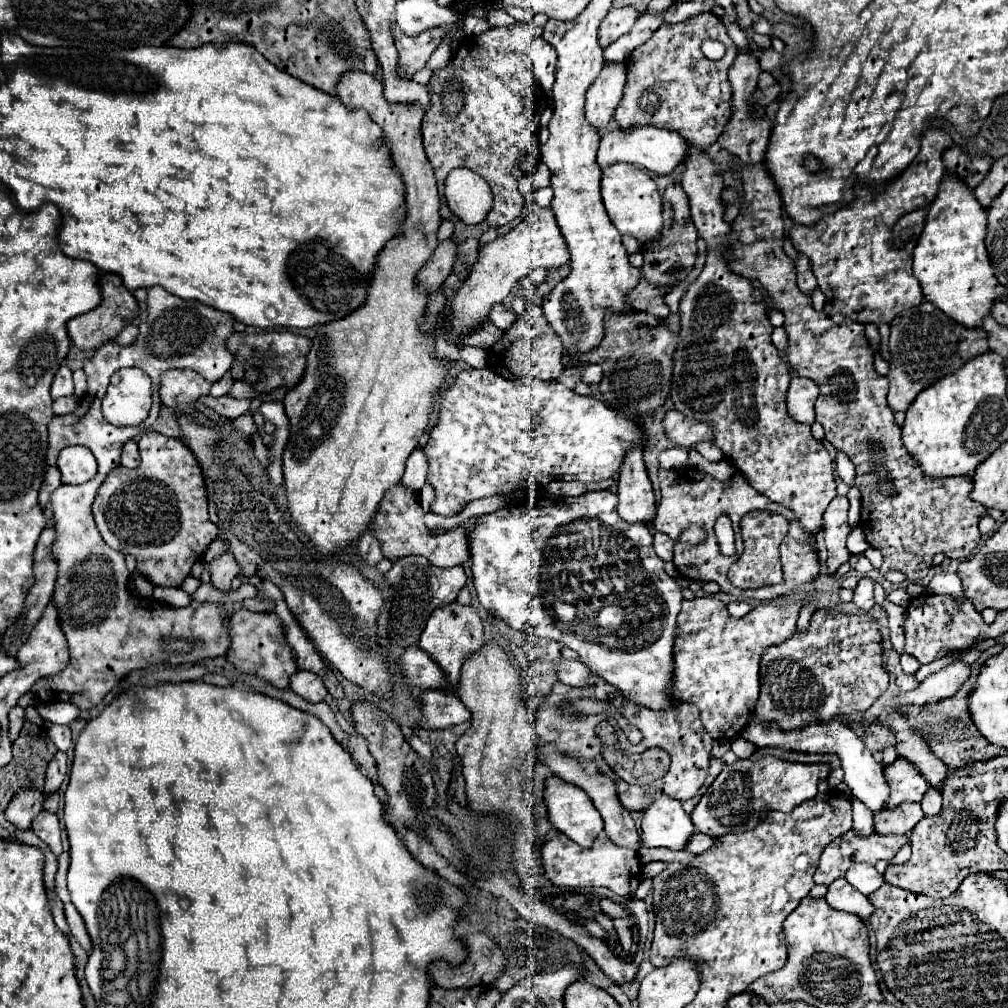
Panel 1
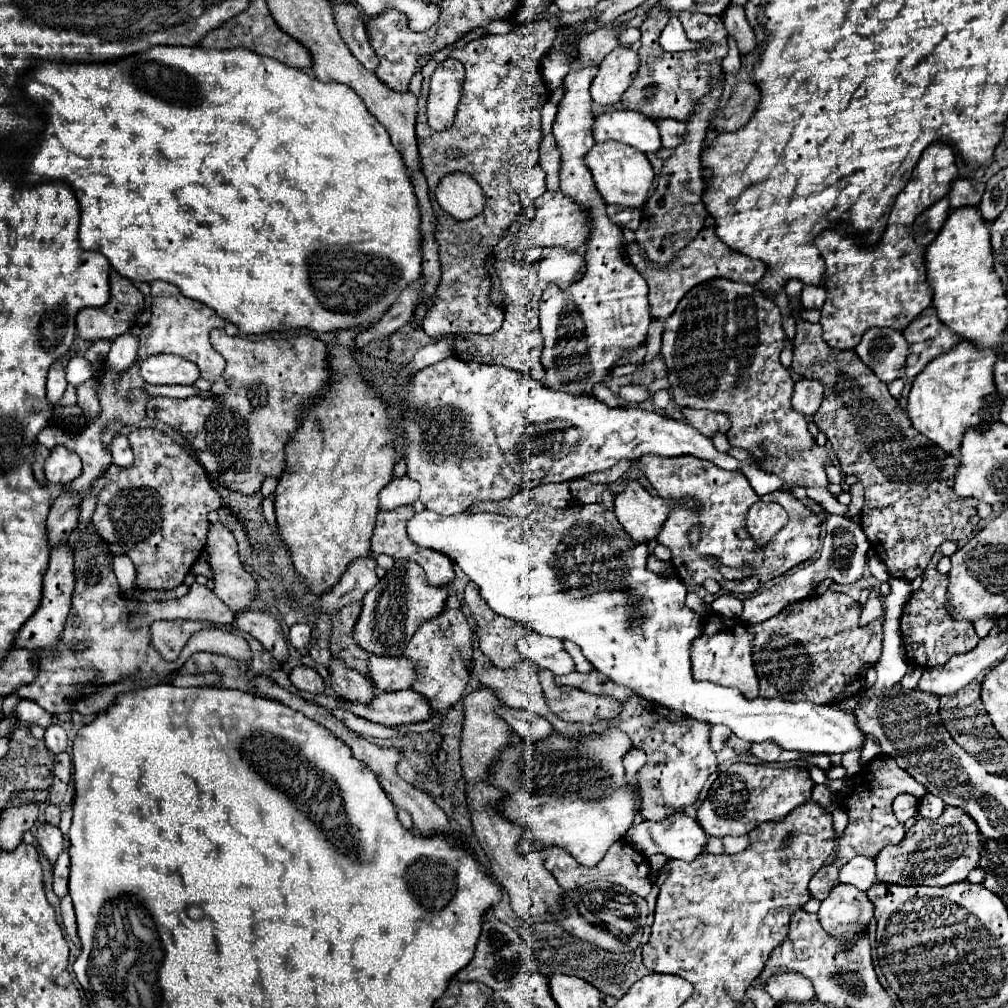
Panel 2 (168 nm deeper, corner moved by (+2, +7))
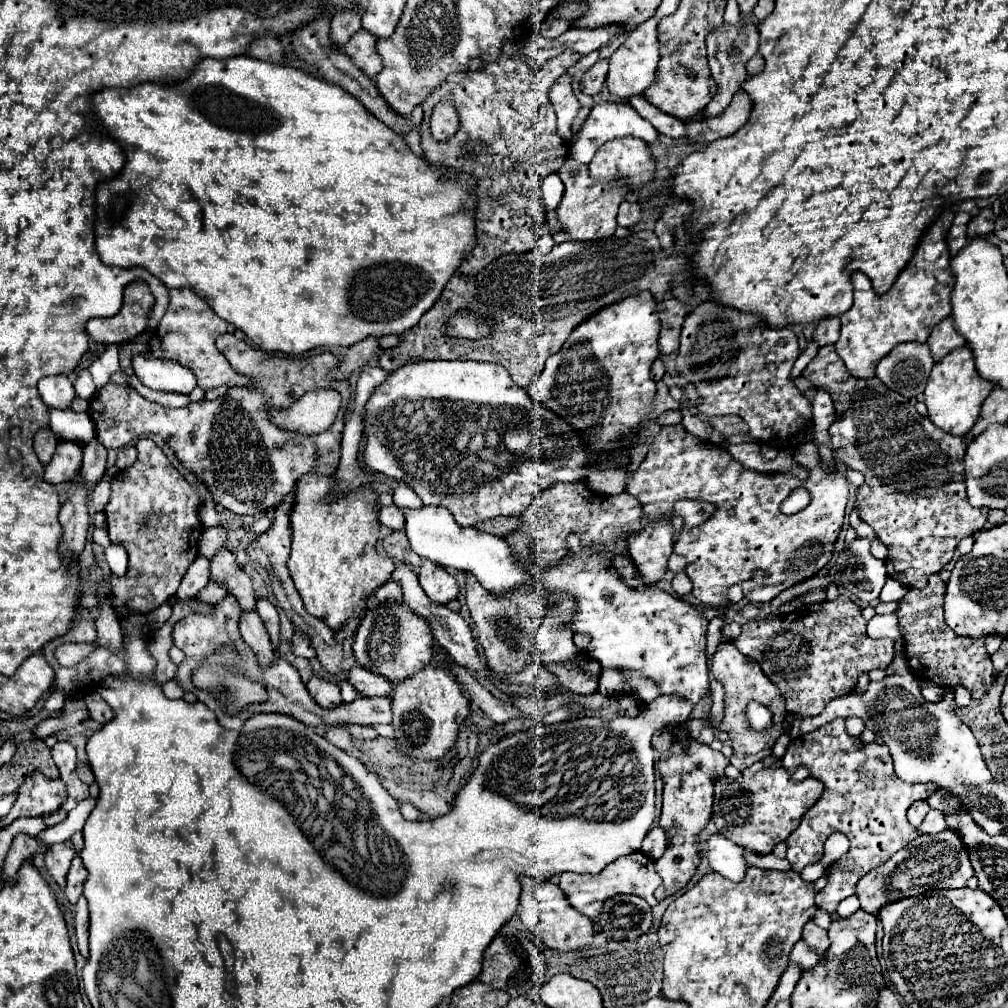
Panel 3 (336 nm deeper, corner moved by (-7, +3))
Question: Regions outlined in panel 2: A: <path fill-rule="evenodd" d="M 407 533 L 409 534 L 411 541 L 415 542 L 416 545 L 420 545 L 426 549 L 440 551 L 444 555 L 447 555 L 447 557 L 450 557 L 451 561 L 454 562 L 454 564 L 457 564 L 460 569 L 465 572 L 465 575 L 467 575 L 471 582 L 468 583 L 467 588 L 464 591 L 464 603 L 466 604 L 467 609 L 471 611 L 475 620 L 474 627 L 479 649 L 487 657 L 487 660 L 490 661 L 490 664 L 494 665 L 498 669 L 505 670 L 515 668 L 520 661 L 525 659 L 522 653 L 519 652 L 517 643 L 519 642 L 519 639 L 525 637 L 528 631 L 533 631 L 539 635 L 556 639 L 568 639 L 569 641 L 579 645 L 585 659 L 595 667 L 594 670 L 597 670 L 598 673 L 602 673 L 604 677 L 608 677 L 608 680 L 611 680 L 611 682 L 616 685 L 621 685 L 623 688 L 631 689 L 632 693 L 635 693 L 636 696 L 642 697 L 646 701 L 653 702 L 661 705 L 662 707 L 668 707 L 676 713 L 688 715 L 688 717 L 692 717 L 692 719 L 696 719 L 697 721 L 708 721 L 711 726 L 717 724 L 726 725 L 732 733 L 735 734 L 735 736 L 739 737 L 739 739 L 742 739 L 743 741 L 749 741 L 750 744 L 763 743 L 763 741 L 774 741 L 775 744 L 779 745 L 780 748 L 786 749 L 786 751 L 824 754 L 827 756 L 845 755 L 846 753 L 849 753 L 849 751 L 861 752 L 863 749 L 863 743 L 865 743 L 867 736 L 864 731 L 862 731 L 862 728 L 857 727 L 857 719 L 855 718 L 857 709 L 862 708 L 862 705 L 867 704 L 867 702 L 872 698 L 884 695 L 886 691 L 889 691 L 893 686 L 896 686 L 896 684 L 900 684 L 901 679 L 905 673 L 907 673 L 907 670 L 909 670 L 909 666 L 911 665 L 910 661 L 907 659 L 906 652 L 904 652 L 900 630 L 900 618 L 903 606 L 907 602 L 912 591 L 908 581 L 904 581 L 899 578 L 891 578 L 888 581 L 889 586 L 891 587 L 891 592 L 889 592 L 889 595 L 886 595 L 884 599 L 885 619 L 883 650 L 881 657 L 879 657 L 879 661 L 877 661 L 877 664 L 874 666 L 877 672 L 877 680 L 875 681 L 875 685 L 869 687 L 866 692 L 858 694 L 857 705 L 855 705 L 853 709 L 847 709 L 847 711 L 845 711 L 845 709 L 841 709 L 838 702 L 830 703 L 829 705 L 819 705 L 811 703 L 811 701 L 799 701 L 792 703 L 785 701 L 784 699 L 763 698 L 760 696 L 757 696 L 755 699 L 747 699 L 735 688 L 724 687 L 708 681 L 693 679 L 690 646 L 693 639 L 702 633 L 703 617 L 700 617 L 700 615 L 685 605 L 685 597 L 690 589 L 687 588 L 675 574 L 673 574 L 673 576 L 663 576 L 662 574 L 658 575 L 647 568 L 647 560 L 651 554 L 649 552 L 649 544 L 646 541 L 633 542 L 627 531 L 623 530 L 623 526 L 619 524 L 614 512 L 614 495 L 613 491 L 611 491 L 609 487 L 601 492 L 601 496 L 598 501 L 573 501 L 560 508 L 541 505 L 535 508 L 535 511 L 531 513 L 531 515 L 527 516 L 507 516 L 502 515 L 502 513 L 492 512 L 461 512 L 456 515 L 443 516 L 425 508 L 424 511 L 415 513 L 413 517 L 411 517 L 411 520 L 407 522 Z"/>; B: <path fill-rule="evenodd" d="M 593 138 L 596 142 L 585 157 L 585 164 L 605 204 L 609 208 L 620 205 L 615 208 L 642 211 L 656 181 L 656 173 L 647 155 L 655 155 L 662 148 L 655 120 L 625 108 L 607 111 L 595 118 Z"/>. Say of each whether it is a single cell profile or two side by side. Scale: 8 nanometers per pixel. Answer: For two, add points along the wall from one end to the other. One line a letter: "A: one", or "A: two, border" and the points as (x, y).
A: two, border (471, 582), (476, 586), (478, 594), (494, 612), (516, 620), (529, 630)
B: two, border (595, 142), (601, 143), (605, 140), (617, 140), (629, 144), (646, 156)

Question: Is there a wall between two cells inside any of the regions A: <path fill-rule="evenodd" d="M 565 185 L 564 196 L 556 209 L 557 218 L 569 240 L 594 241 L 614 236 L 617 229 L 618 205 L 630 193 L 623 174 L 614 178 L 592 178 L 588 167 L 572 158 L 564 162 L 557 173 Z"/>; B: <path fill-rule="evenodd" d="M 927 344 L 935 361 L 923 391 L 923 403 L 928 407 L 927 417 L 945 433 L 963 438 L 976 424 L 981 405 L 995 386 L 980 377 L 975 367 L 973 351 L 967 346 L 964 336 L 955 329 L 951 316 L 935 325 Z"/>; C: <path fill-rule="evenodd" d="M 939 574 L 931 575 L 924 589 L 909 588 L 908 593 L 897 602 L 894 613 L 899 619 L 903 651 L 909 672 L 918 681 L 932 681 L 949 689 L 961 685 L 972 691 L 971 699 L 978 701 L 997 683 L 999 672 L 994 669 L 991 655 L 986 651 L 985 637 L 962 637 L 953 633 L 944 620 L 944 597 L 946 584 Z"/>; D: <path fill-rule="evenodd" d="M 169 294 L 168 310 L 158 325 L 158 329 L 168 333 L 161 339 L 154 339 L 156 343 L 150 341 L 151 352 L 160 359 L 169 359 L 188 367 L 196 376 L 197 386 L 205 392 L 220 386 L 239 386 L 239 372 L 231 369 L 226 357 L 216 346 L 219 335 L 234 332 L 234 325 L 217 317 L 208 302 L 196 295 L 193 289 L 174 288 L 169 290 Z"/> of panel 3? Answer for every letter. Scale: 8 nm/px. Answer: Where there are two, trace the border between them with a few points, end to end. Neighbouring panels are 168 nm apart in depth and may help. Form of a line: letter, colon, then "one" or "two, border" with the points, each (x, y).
A: one
B: two, border (966, 346), (959, 346), (951, 350), (935, 362)
C: one
D: one

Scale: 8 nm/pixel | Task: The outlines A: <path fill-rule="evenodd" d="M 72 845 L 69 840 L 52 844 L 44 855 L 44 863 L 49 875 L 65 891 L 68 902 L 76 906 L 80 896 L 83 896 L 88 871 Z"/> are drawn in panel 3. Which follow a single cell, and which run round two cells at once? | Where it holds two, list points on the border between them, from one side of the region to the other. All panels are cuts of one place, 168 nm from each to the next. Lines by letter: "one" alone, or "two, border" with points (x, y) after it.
A: two, border (76, 853), (66, 873), (64, 888)

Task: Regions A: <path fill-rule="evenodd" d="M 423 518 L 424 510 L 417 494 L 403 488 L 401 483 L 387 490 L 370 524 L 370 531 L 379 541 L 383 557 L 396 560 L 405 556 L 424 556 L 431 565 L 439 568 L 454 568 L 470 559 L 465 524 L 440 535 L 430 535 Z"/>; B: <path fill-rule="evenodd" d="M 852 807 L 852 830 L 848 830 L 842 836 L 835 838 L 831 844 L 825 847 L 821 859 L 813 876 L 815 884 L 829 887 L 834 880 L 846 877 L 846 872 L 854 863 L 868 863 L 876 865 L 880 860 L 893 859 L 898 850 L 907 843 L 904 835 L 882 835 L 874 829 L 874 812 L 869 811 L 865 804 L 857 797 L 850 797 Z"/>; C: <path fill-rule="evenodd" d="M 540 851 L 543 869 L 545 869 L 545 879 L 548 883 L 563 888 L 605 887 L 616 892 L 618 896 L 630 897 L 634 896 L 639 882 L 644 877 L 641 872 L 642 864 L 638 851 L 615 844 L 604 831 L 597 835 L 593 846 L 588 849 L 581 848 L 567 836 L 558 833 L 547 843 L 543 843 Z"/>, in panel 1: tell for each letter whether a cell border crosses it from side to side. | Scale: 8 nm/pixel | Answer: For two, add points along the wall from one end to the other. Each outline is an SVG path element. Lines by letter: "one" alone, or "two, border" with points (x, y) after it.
A: one
B: two, border (852, 830), (861, 835), (872, 834), (875, 830)
C: one

